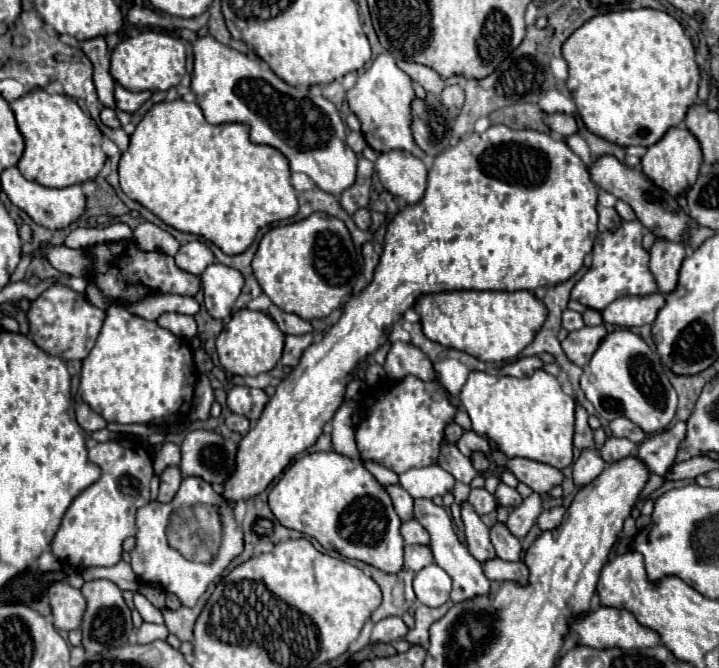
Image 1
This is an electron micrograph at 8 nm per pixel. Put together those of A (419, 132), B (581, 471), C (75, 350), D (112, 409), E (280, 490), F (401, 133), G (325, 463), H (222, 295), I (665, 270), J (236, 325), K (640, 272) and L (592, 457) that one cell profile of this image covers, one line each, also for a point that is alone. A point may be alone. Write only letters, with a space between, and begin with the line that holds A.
A
B L
C
D
E G
F
H
I
J
K

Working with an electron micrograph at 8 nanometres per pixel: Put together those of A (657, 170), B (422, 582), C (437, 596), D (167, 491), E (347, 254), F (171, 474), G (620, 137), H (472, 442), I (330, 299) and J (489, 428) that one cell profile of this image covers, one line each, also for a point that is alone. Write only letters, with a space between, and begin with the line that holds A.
A
B C
D F
E I
G
H
J

